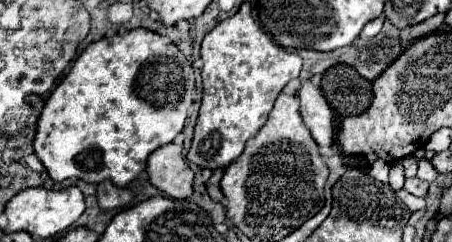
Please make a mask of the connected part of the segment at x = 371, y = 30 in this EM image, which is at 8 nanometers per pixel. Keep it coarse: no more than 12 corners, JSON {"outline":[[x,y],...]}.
{"outline":[[385,17],[369,21],[361,31],[361,39],[371,39],[381,31]]}

